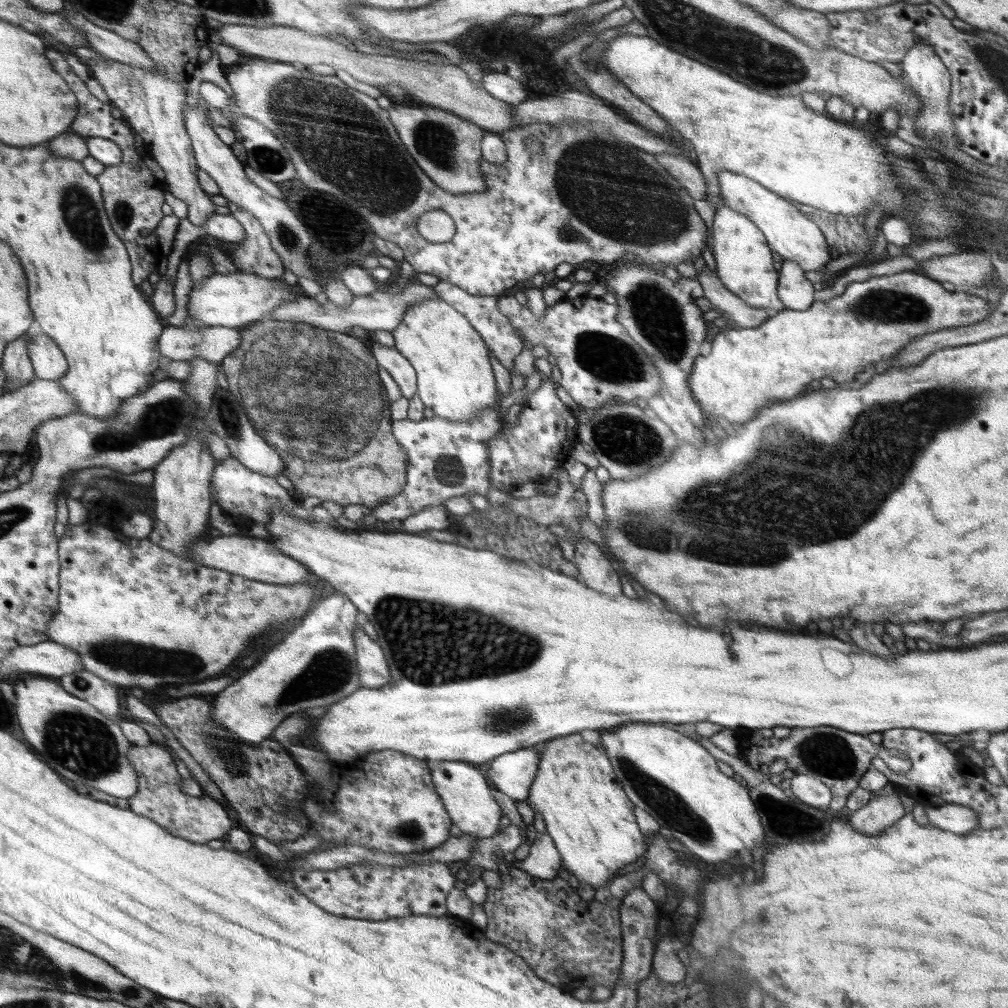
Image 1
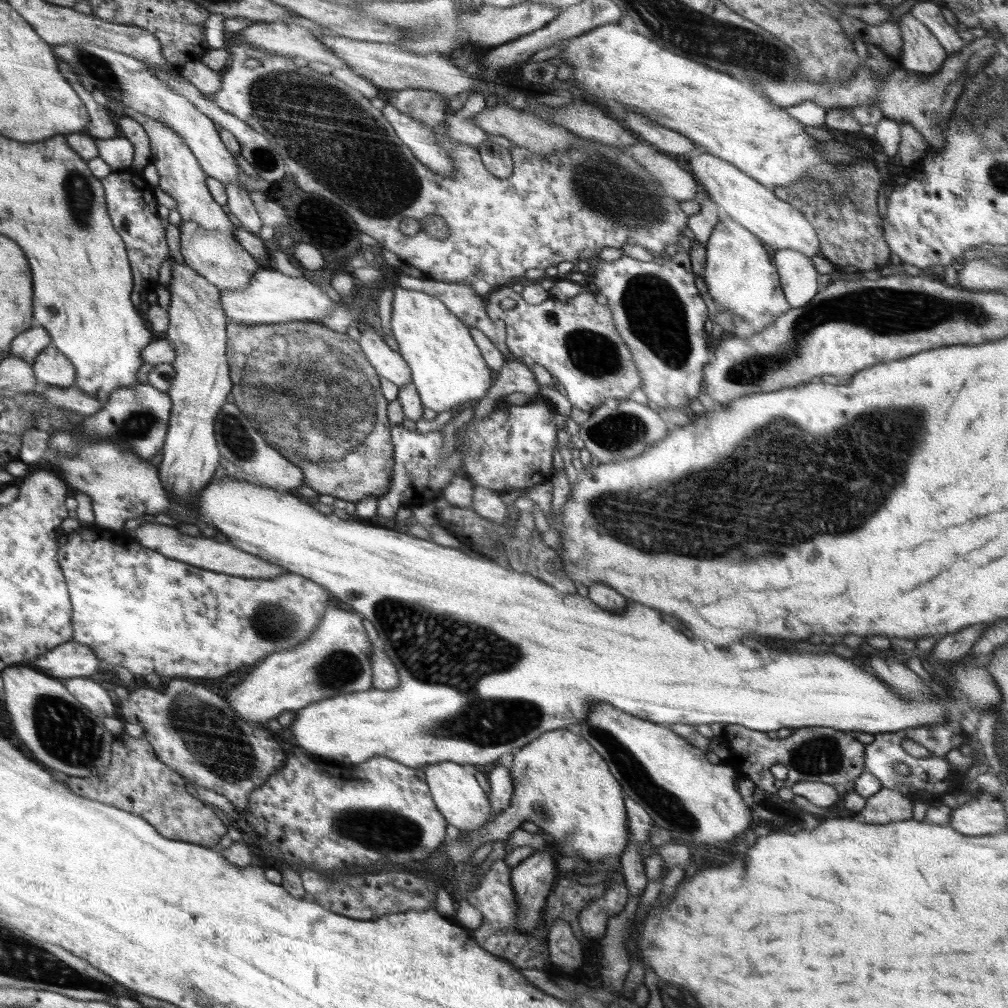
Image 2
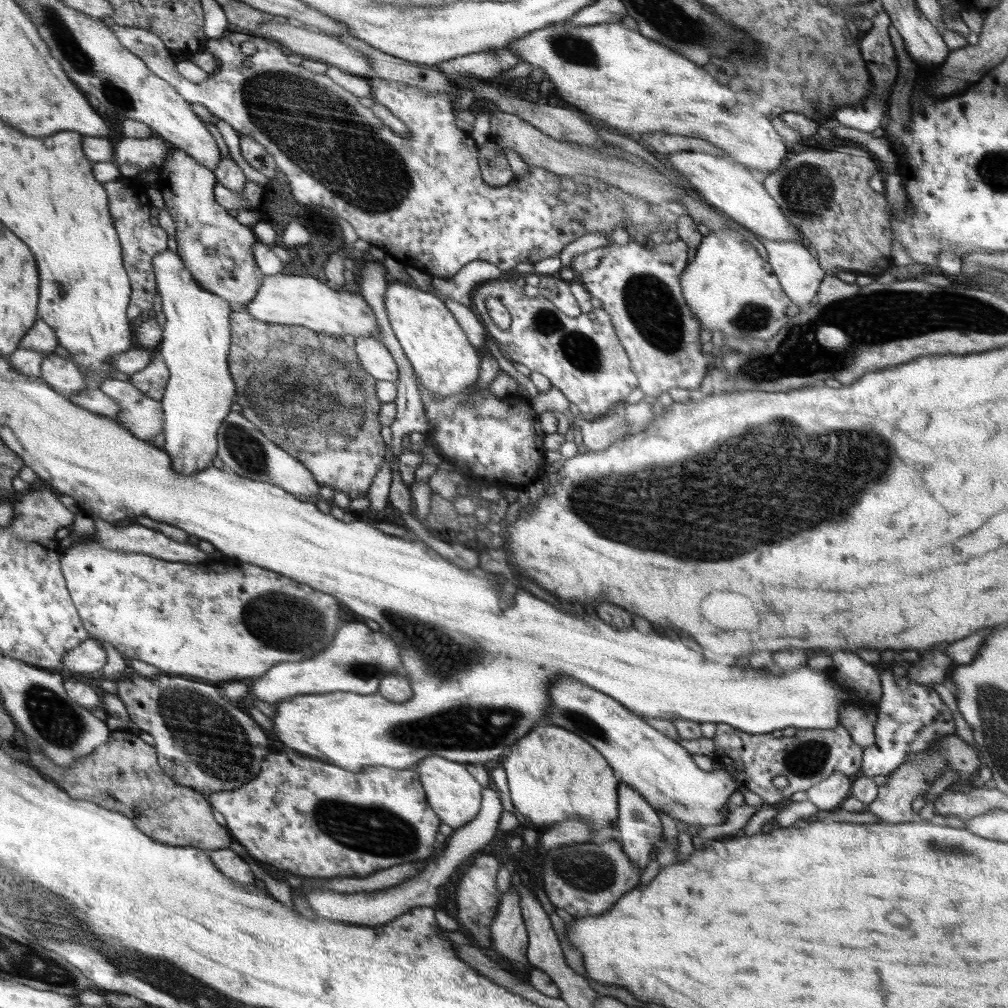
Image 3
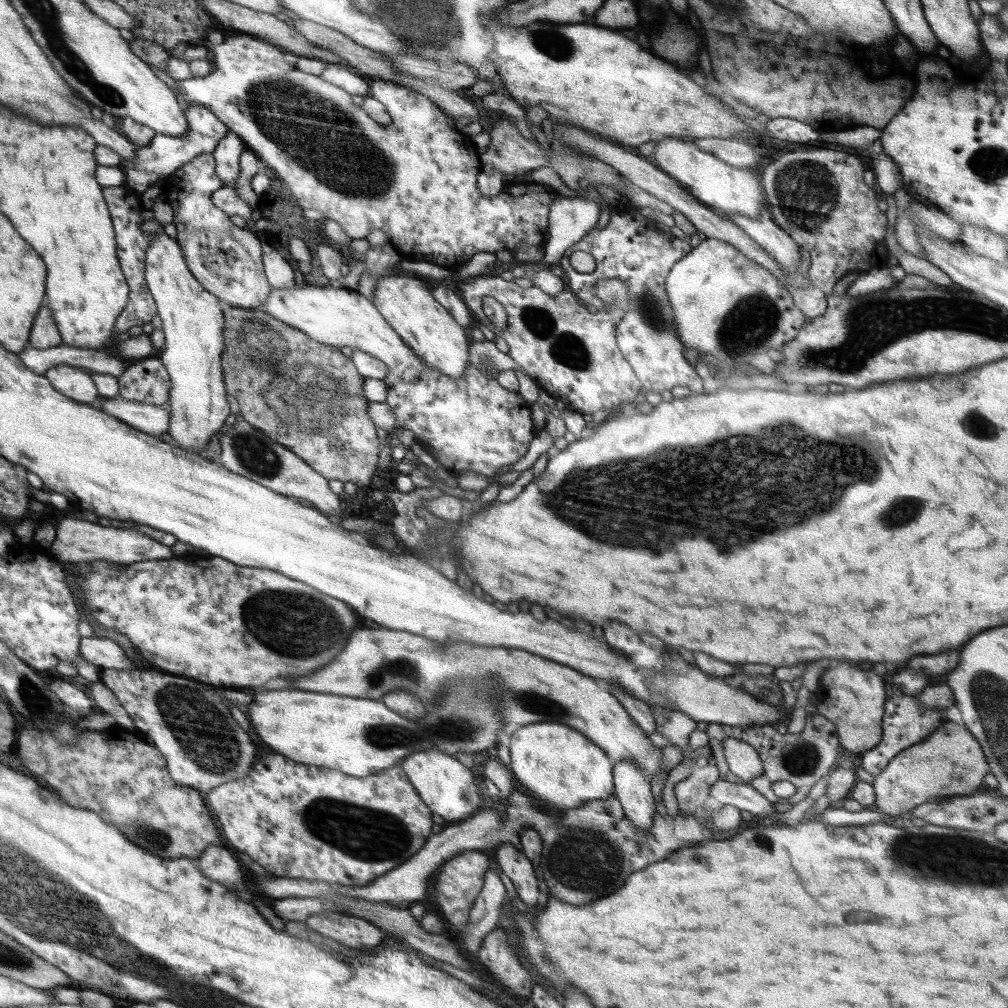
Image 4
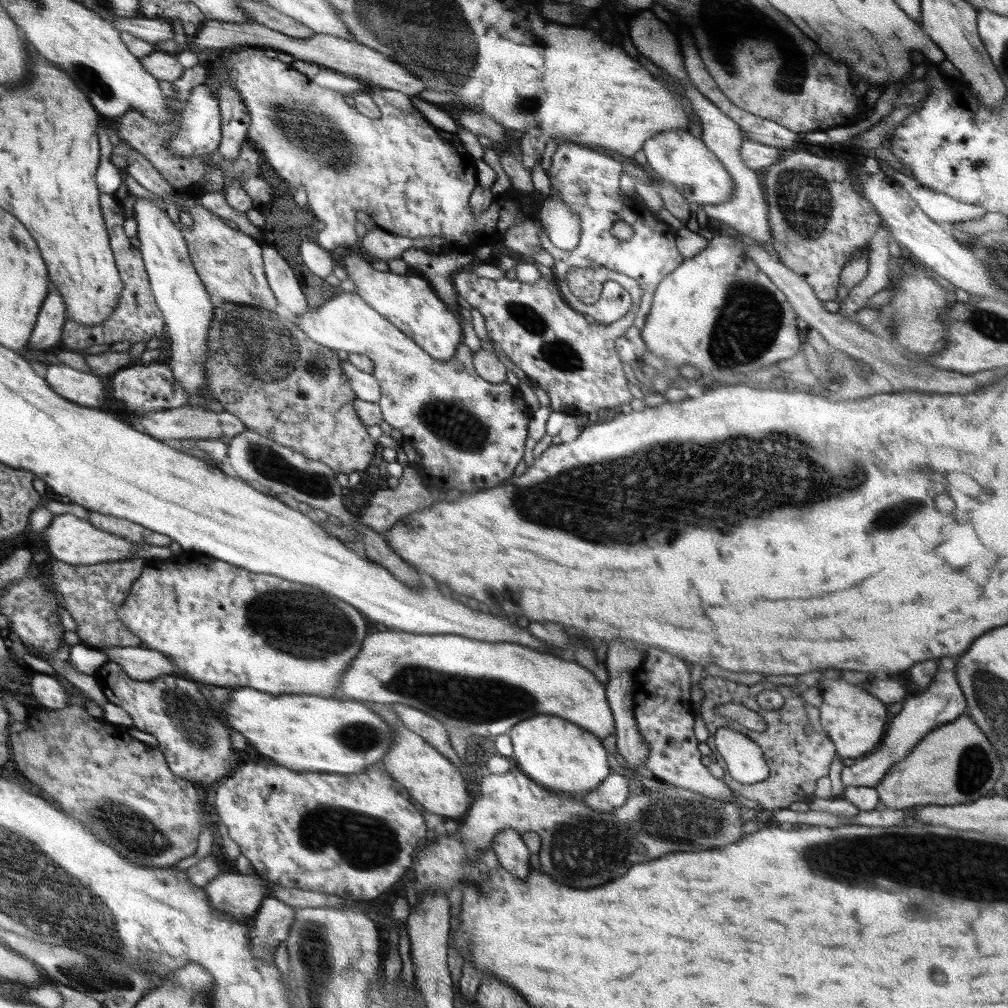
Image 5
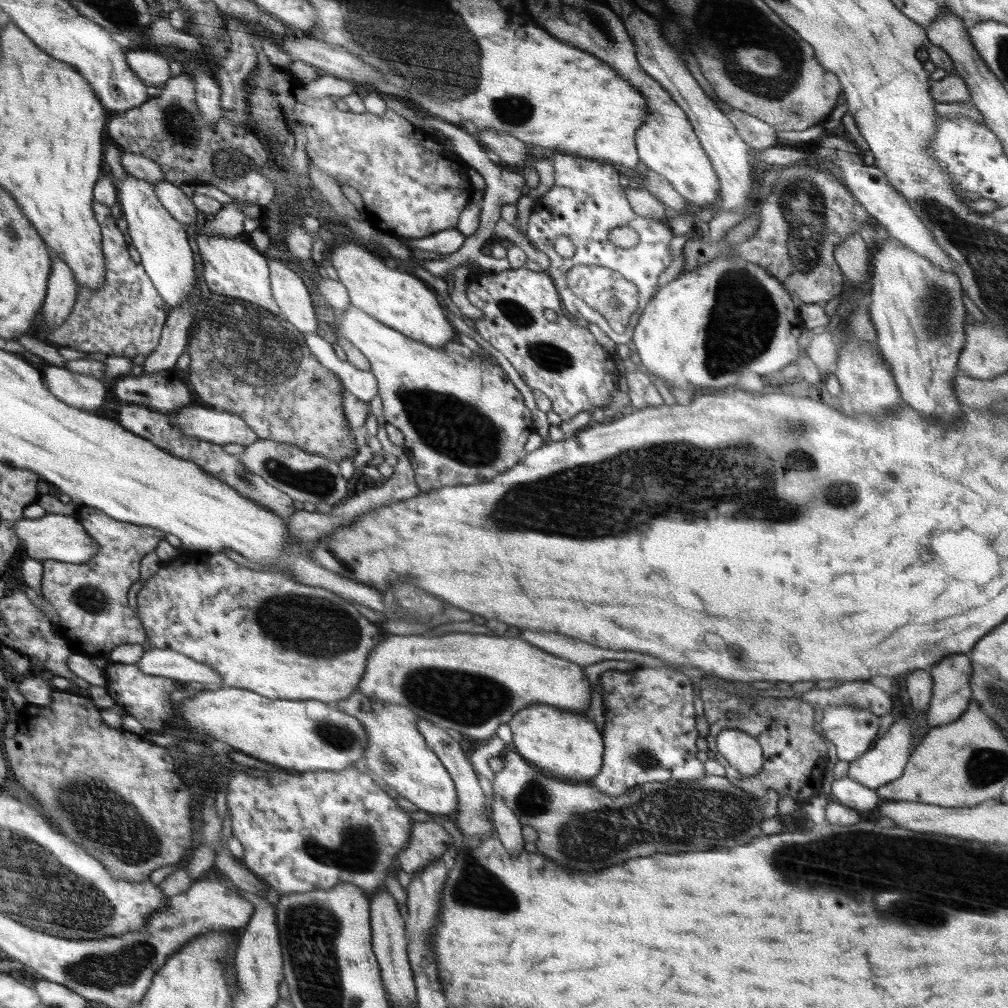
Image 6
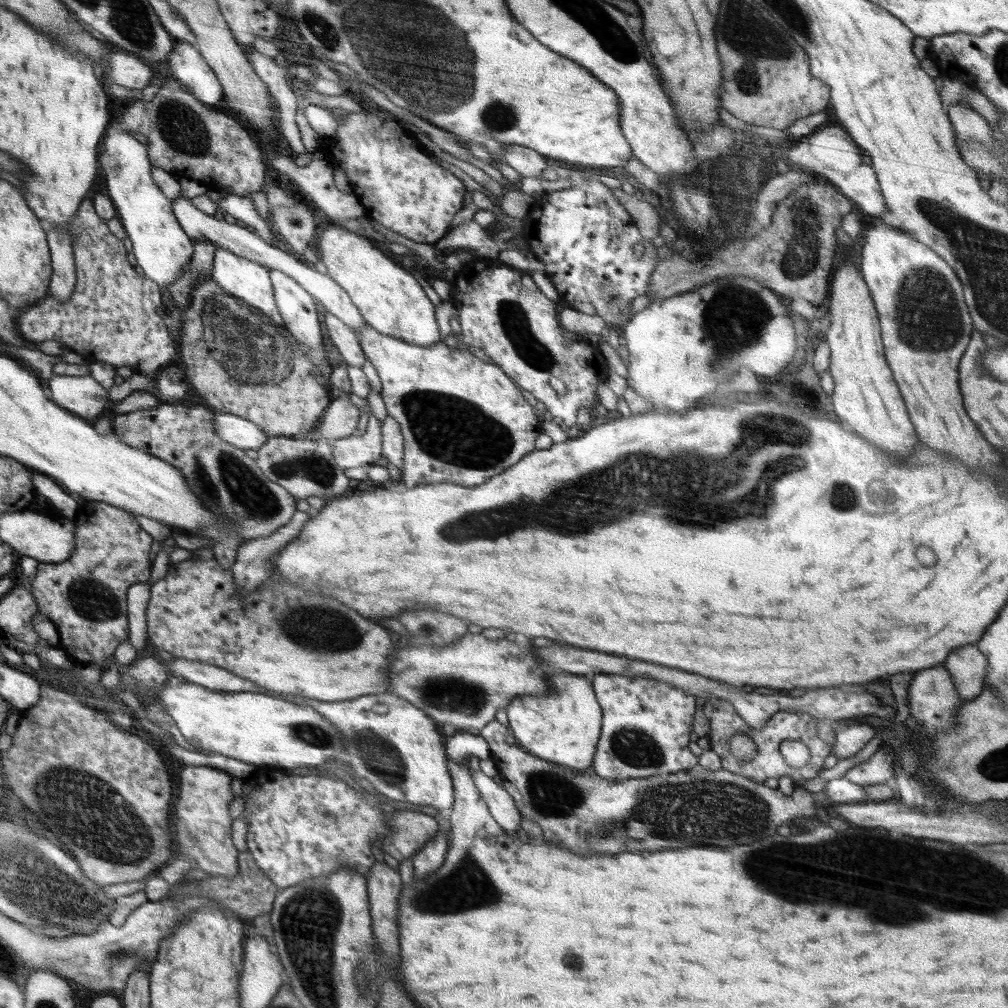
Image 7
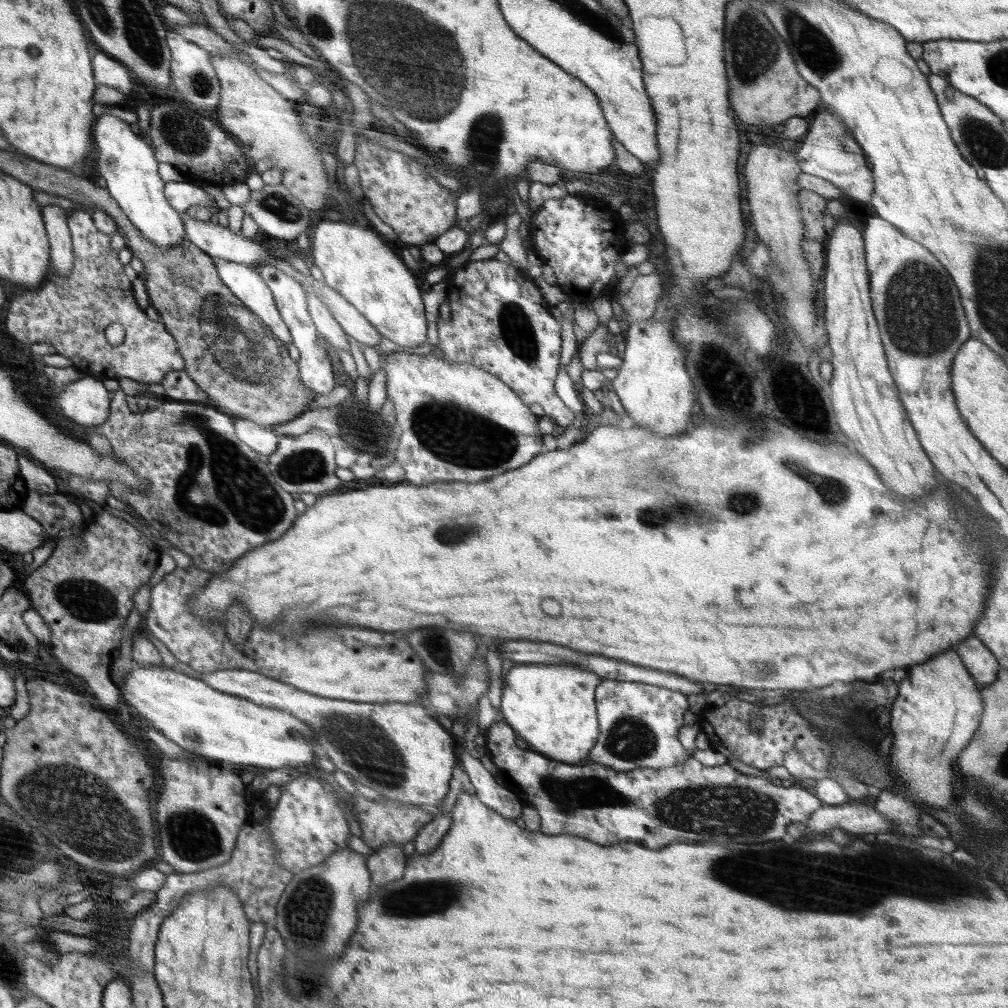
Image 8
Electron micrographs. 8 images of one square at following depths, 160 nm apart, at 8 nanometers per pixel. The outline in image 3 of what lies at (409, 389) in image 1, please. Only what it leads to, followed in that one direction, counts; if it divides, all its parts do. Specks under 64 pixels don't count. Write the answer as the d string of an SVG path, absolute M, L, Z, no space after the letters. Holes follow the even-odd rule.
M373 336L355 338L355 351L368 374L377 380L396 382L399 377L397 364L378 338Z

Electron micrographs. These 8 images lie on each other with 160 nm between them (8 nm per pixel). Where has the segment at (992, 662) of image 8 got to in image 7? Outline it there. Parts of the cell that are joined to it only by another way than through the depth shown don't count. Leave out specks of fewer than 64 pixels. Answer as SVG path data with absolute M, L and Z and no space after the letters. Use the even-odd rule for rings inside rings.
M975 643L954 649L943 665L947 668L962 703L974 699L985 690L988 659Z

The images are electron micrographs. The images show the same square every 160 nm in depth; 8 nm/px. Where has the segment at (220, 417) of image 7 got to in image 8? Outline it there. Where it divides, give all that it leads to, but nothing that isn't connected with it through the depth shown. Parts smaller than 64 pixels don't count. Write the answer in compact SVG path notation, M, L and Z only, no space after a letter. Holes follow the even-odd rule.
M239 417L234 421L235 434L243 444L251 446L258 454L266 456L270 456L276 450L280 437L272 428Z

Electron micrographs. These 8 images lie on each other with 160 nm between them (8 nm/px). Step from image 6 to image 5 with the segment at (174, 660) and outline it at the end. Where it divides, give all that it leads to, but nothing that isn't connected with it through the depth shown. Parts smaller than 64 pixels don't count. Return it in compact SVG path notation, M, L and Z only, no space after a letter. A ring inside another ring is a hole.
M106 646L102 651L107 654L108 662L116 662L136 681L152 681L162 675L184 676L166 653L148 647Z

